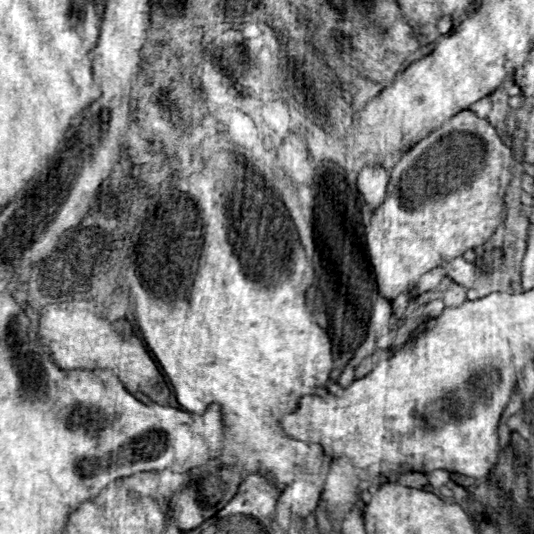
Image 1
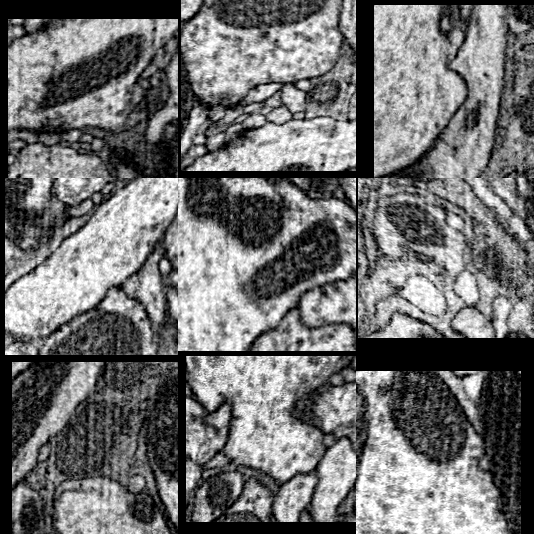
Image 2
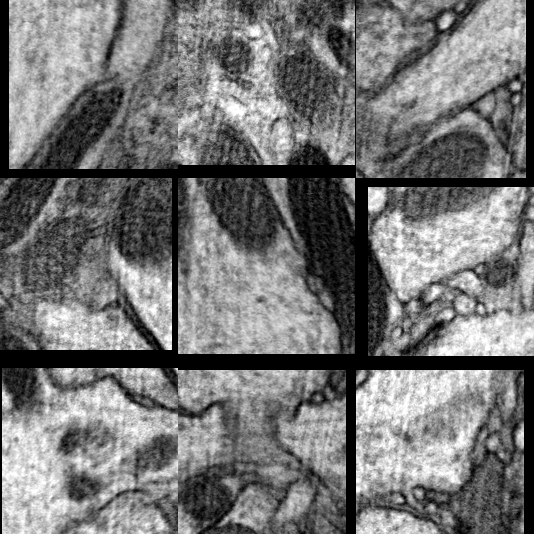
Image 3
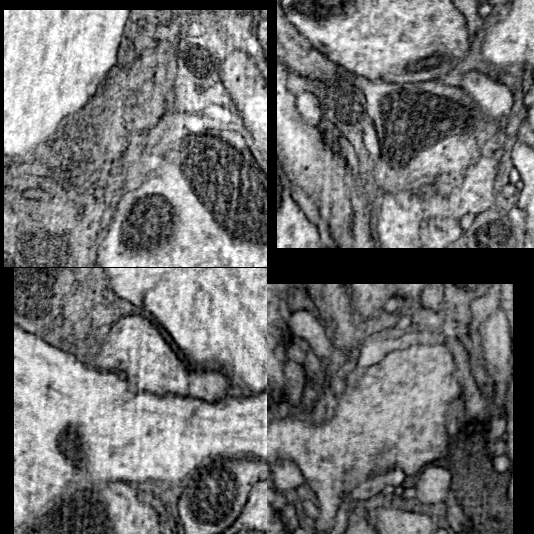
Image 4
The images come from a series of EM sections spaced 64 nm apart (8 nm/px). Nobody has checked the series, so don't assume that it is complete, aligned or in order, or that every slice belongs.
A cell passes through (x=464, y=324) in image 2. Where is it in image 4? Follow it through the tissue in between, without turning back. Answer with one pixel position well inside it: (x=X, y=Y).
(x=310, y=109)

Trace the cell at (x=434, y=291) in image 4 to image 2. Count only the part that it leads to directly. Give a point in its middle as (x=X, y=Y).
(x=279, y=116)

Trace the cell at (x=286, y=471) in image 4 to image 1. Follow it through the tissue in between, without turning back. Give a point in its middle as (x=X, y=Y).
(x=300, y=500)

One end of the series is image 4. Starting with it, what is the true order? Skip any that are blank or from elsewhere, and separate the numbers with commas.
4, 3, 1, 2

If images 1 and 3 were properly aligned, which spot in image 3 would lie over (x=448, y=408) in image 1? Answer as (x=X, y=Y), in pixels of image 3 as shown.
(x=430, y=428)

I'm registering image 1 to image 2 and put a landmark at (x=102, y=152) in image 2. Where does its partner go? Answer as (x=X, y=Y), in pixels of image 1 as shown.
(x=466, y=506)

